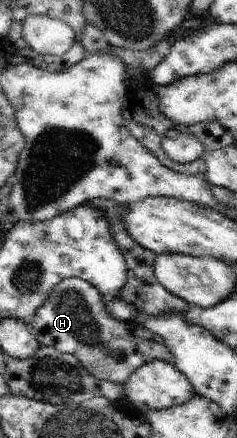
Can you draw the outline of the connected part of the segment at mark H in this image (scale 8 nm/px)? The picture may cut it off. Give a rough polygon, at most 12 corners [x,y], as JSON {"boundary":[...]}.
{"boundary":[[77,276],[54,286],[29,325],[41,345],[123,385],[164,338],[110,318]]}

